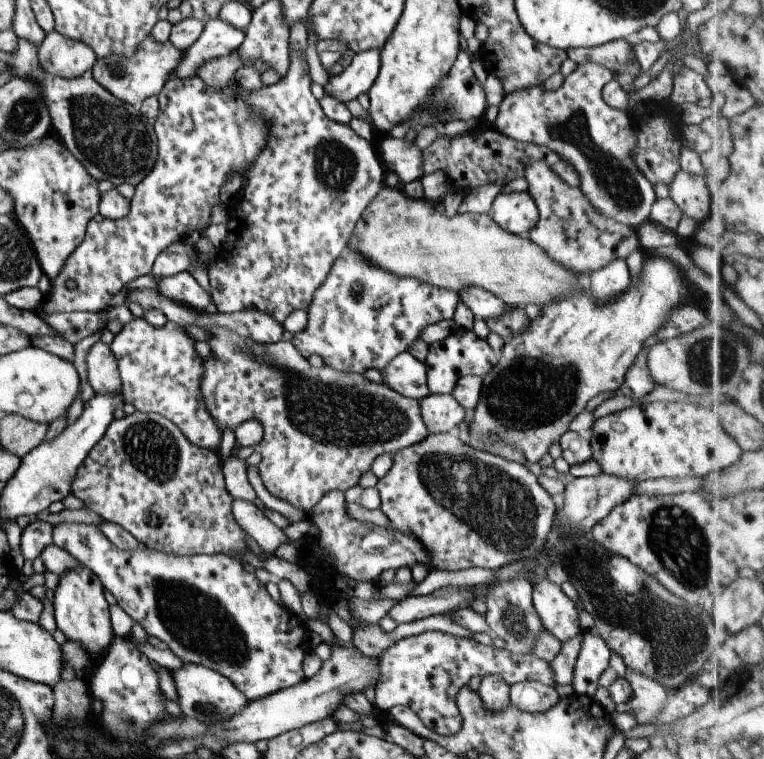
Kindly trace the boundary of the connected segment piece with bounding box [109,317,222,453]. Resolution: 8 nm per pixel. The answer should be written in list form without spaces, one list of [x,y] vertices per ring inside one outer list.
[[[142,317],[123,325],[109,347],[116,357],[123,385],[121,396],[136,411],[158,413],[174,422],[192,444],[218,453],[222,430],[210,416],[200,385],[204,359],[194,348],[194,338],[176,322],[168,320],[166,326],[154,328]]]

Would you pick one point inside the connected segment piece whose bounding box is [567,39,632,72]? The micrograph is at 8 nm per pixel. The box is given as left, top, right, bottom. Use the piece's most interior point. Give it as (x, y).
(613, 55)

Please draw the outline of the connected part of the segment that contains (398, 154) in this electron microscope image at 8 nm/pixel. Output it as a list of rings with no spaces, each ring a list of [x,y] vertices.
[[[385,135],[381,141],[376,143],[376,151],[390,172],[398,177],[399,187],[422,177],[423,150],[418,150],[413,142],[406,142],[405,139],[397,139]]]

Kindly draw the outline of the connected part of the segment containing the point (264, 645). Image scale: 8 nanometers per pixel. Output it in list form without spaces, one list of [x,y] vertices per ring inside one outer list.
[[[66,522],[54,525],[53,544],[69,552],[78,562],[86,566],[88,570],[92,570],[98,577],[98,580],[102,582],[102,586],[116,598],[116,604],[120,605],[120,608],[123,608],[132,617],[134,622],[138,622],[146,630],[148,636],[159,638],[182,662],[206,666],[219,672],[224,678],[228,678],[234,686],[237,686],[238,690],[249,701],[264,698],[279,690],[290,688],[290,686],[296,686],[296,684],[300,684],[305,679],[302,661],[304,656],[312,651],[312,646],[308,643],[307,636],[309,631],[306,629],[304,618],[298,611],[293,611],[284,604],[278,604],[278,602],[274,601],[268,591],[266,591],[266,586],[253,573],[247,572],[242,562],[237,558],[230,558],[227,554],[220,553],[213,555],[174,556],[174,554],[162,554],[162,552],[147,549],[142,545],[138,546],[136,550],[120,550],[100,532],[98,525],[85,523],[75,524]]]

